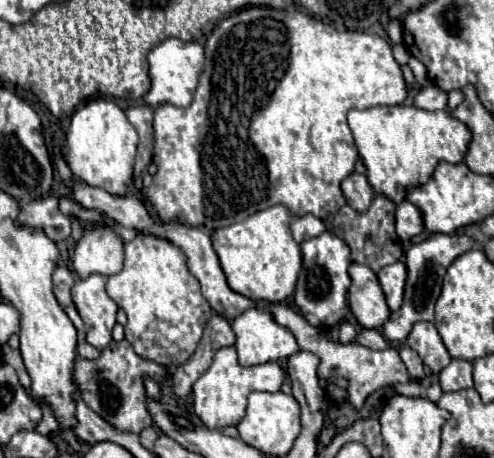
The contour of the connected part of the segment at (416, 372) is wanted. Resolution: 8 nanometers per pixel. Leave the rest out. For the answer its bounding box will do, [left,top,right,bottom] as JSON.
[400,347,426,379]

